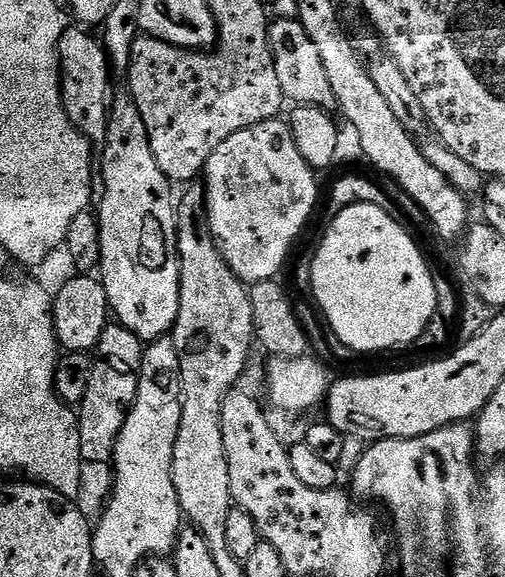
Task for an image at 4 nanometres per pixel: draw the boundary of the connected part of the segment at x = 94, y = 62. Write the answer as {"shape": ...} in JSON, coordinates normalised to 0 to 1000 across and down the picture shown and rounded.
{"shape":[[[137,45],[115,71],[119,149],[125,185],[139,213],[176,246],[200,250],[214,232],[218,173],[224,166],[218,149],[222,123],[202,75],[176,59],[182,57],[162,47]]]}

